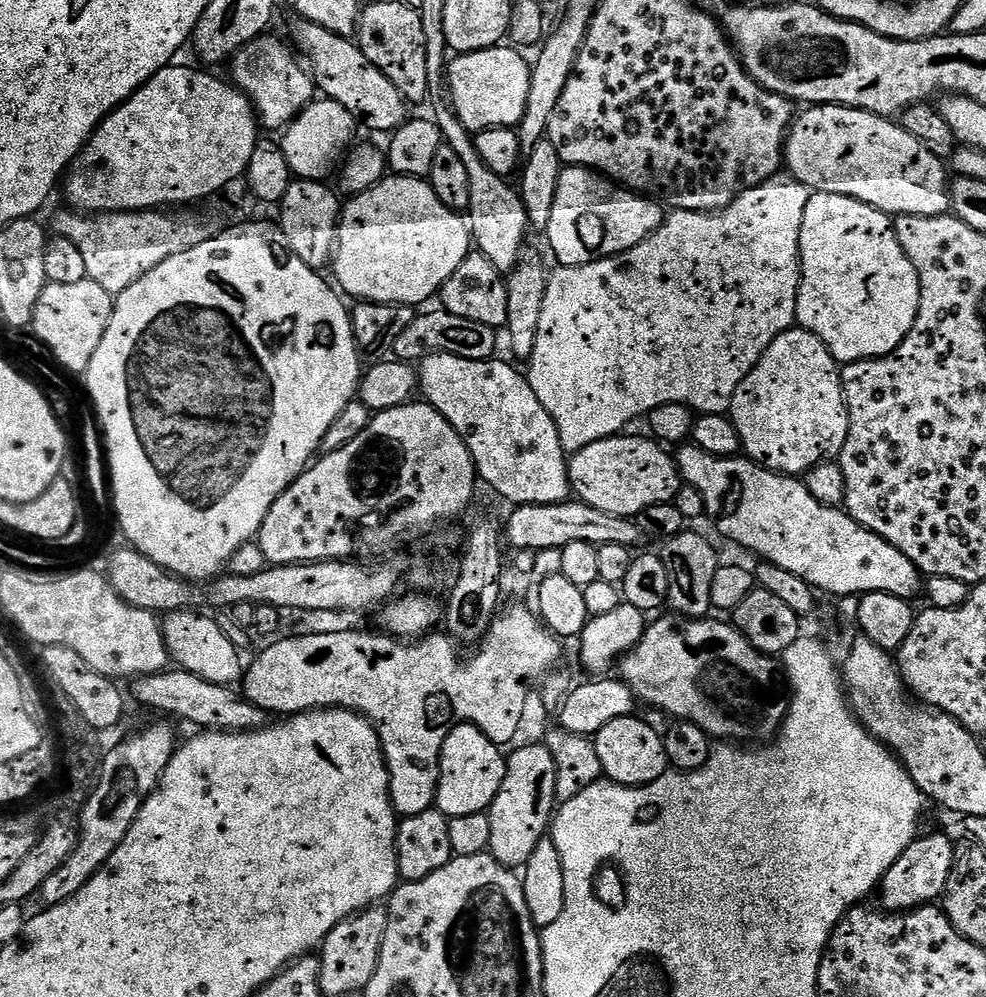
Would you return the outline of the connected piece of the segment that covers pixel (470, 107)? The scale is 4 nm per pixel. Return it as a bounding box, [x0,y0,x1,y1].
[448,46,532,132]

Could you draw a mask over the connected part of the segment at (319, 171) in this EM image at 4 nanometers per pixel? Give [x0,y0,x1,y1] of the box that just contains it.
[280,98,358,181]

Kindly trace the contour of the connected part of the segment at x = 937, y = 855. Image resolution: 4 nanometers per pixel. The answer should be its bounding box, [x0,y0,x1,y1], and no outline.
[878,832,956,912]

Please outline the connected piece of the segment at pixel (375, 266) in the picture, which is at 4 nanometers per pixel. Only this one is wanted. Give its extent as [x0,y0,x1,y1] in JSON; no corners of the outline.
[330,174,473,306]

